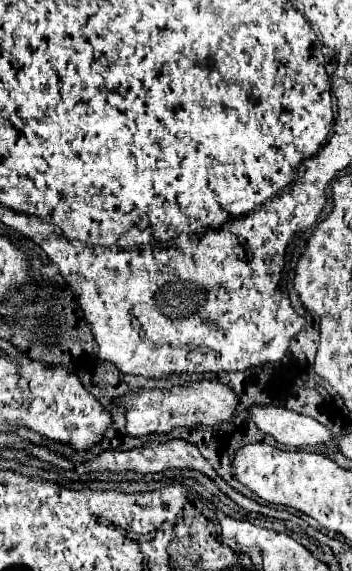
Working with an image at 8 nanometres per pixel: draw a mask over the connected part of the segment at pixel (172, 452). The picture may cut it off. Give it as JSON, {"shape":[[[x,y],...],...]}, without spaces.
{"shape":[[[171,438],[167,442],[145,442],[141,444],[139,448],[133,448],[133,450],[125,450],[125,452],[119,452],[119,450],[105,450],[101,454],[97,454],[95,458],[87,460],[87,462],[75,462],[73,464],[75,472],[79,474],[85,474],[85,472],[91,472],[91,470],[111,470],[111,472],[125,472],[125,470],[133,470],[133,472],[139,472],[139,474],[153,474],[153,472],[163,472],[163,470],[169,470],[169,468],[191,468],[191,470],[199,470],[203,472],[205,476],[209,476],[211,480],[215,480],[215,484],[231,498],[235,500],[241,508],[245,508],[247,512],[259,512],[261,514],[261,504],[243,496],[241,492],[233,490],[231,486],[227,486],[221,476],[211,468],[211,464],[201,456],[199,448],[187,440],[181,440],[181,438]]]}

